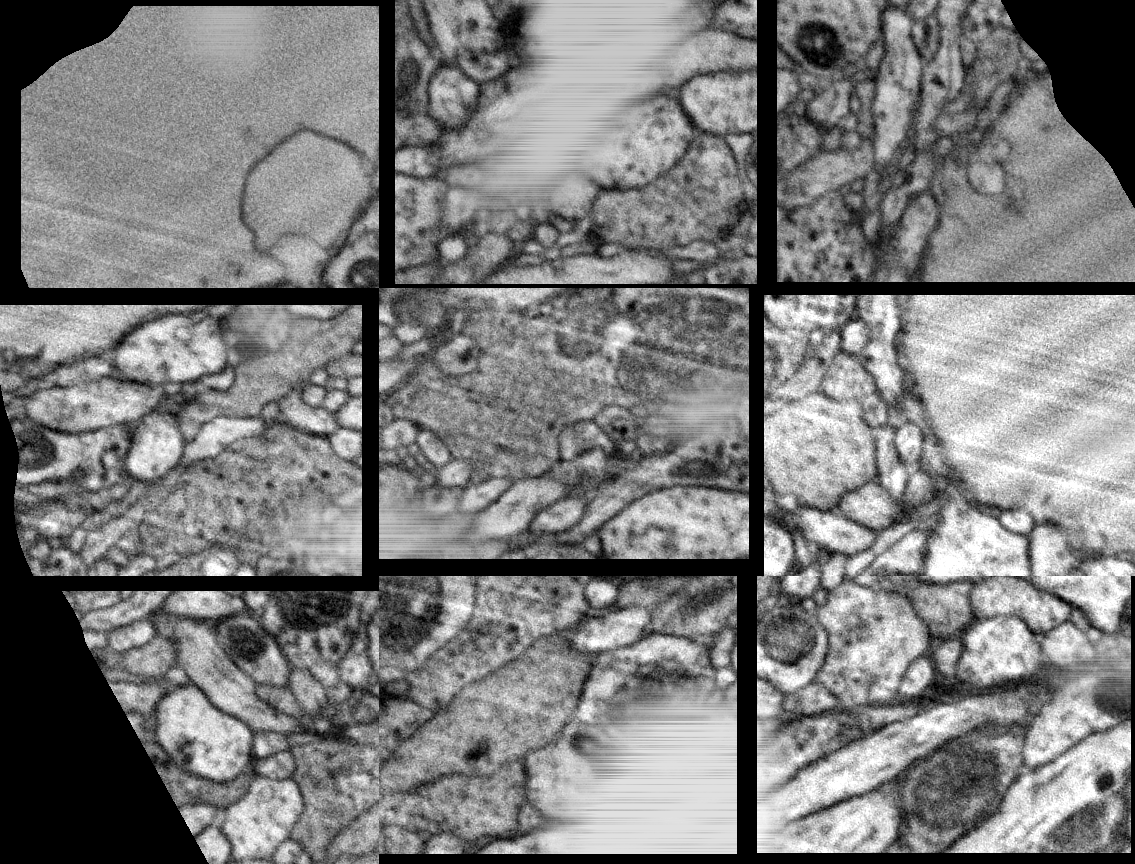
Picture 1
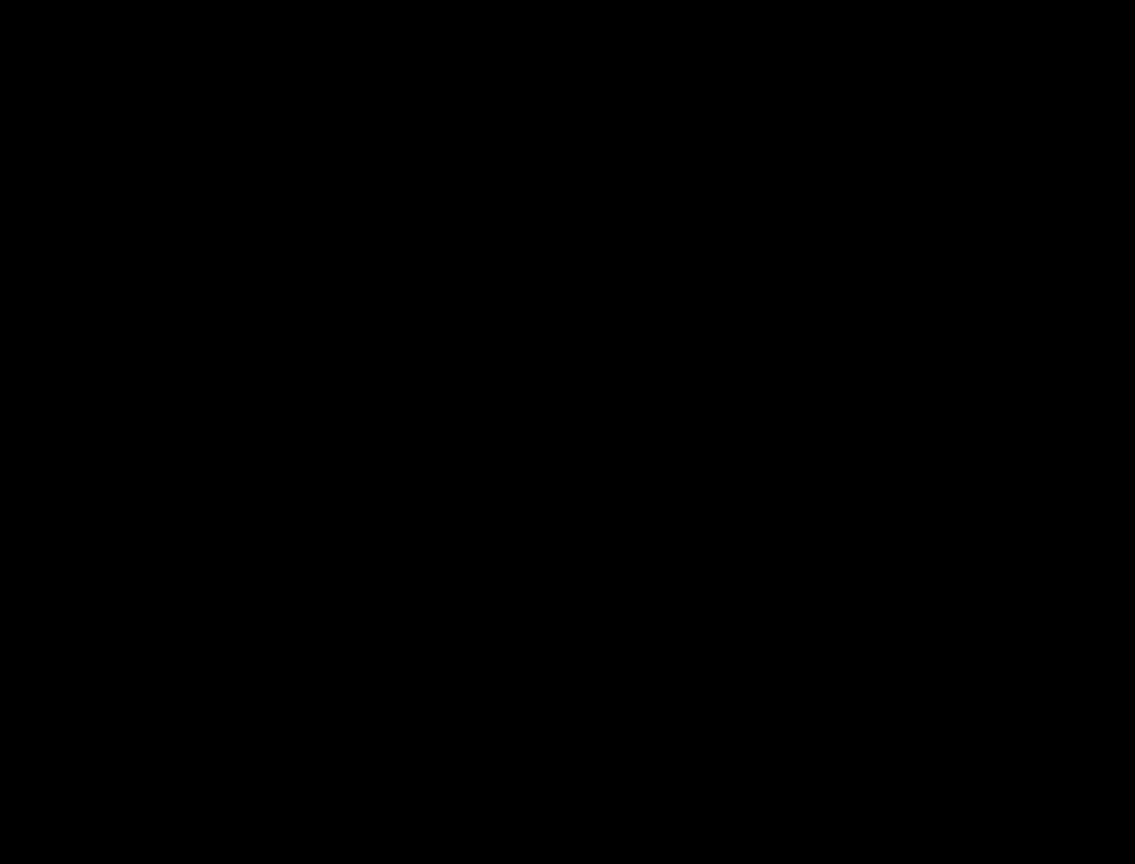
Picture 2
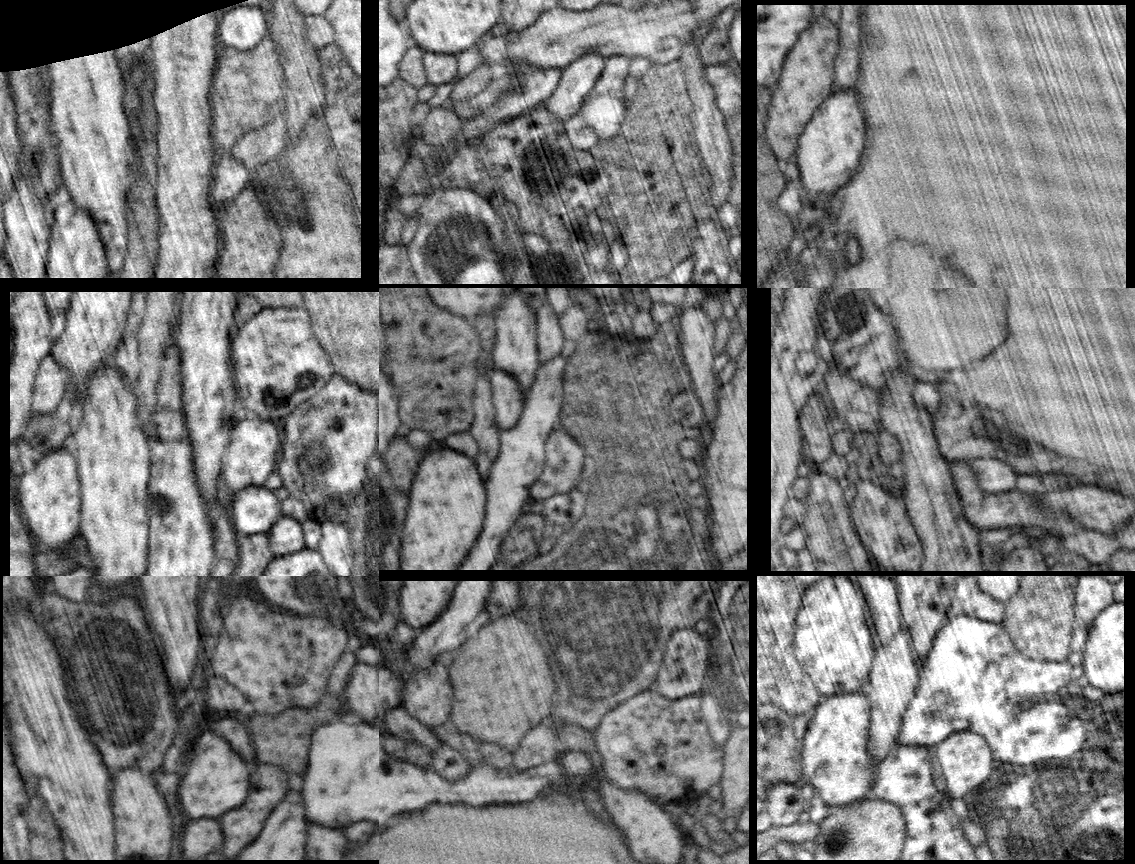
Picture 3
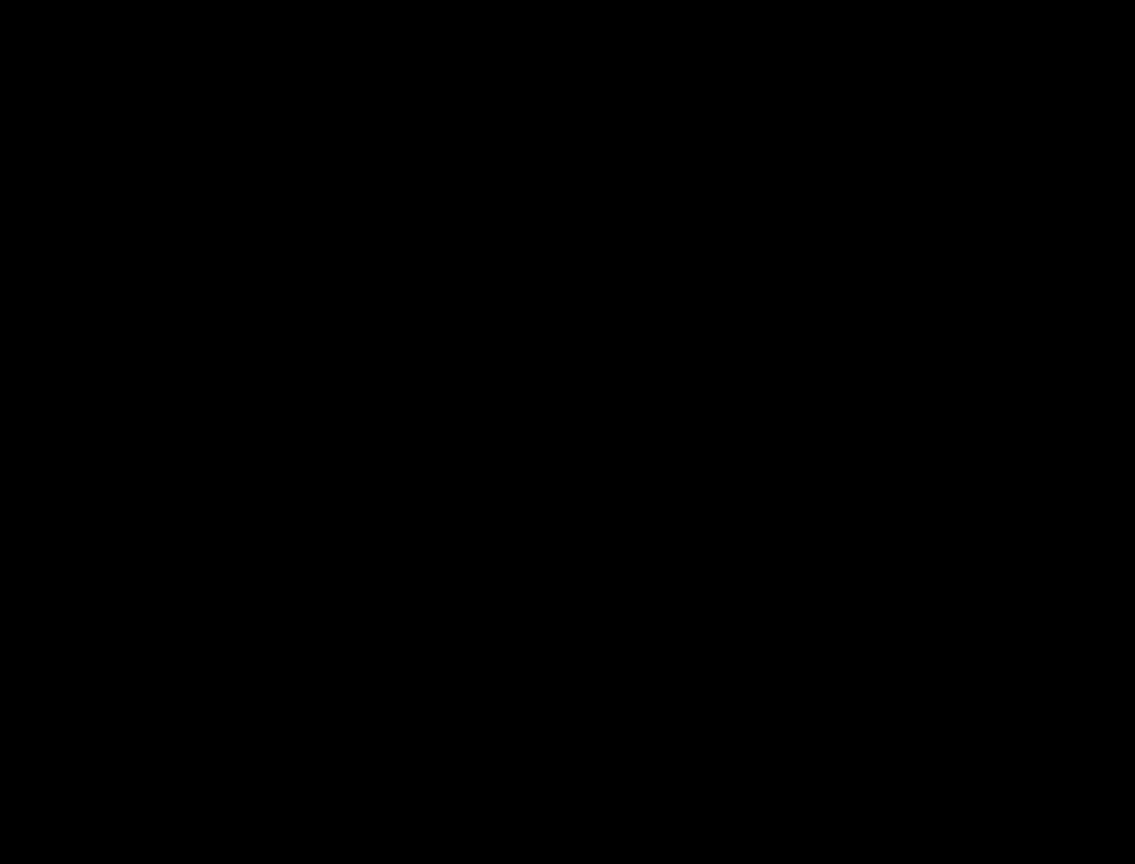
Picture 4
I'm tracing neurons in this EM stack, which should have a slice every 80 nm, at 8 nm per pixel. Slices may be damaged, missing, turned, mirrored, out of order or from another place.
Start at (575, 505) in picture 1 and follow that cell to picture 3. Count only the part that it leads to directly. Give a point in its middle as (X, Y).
(509, 403)

